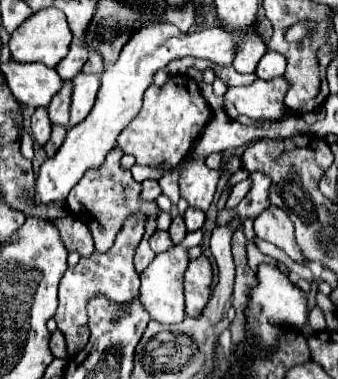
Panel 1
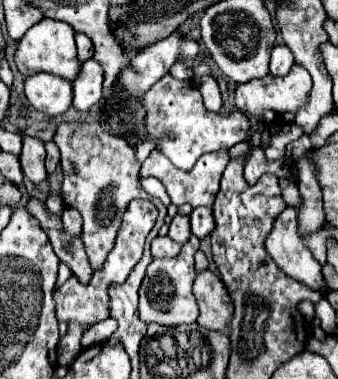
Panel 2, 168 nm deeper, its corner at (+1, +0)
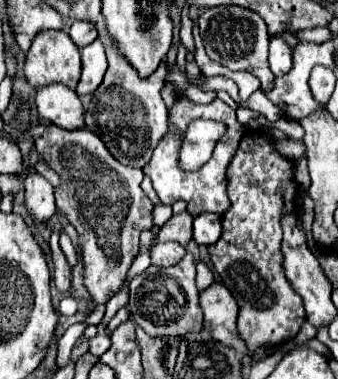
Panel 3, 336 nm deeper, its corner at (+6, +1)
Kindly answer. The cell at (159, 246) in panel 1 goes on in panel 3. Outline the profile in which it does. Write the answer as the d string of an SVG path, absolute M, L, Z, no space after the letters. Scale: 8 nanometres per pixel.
M157 243L151 249L151 263L159 267L169 267L181 261L185 249L179 243Z

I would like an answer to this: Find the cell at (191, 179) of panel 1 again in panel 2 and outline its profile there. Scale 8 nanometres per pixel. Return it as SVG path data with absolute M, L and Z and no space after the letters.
M152 150L150 156L142 162L142 170L140 170L140 176L146 178L146 176L154 176L158 178L164 186L166 186L166 192L172 200L174 206L180 206L180 204L190 204L190 206L208 206L212 208L214 204L214 198L218 194L218 188L220 188L220 176L226 168L226 164L230 162L230 154L228 150L218 150L214 154L204 154L196 166L190 170L190 172L182 172L178 168L174 168L174 164L170 164L170 160L166 156L162 156L158 150Z

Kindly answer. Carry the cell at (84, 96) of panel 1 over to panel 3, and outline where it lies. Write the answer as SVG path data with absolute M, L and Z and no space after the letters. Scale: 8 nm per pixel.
M95 39L91 45L81 49L81 59L83 59L83 71L81 71L81 79L77 83L77 95L91 95L99 83L103 81L105 69L107 69L107 59L105 59L105 51L99 39Z

